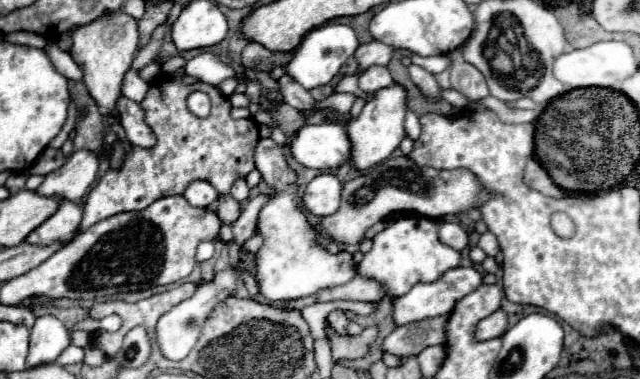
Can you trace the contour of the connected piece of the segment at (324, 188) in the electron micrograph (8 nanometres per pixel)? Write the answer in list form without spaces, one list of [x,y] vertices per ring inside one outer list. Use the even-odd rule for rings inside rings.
[[[333,174],[315,176],[305,188],[303,204],[315,216],[329,216],[339,208],[341,188],[341,182]]]

